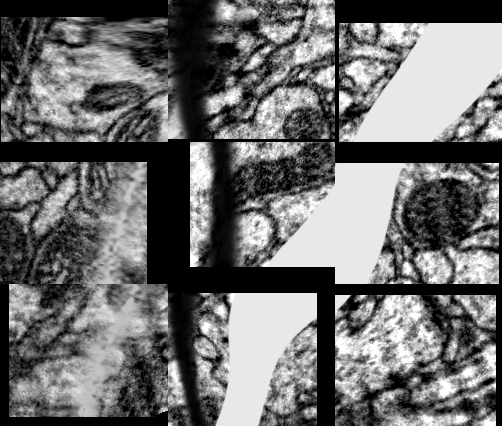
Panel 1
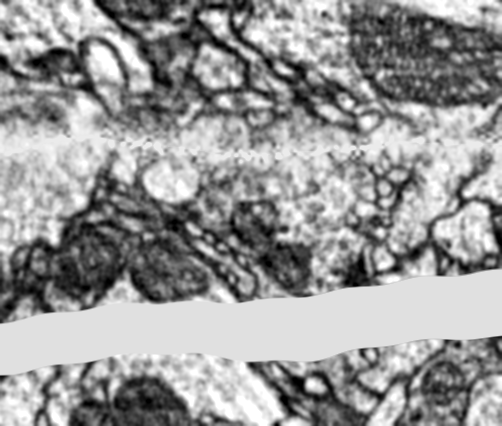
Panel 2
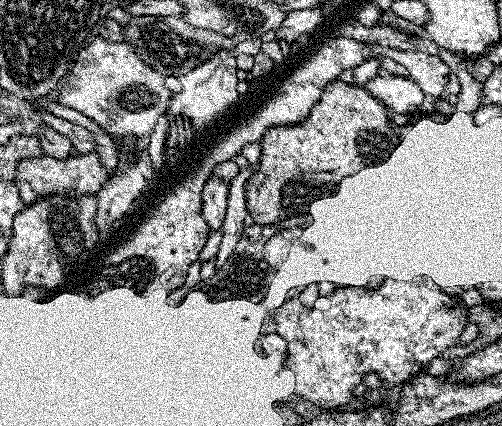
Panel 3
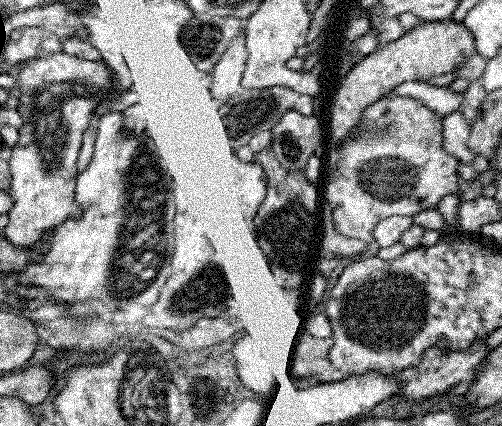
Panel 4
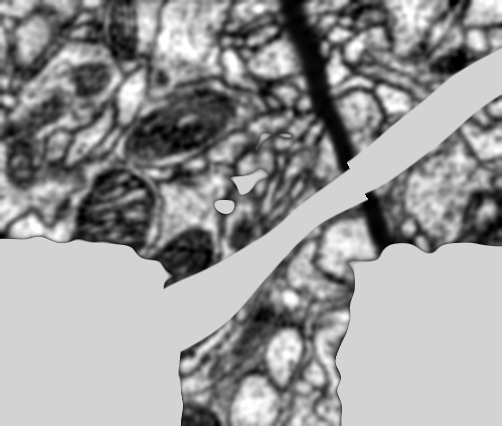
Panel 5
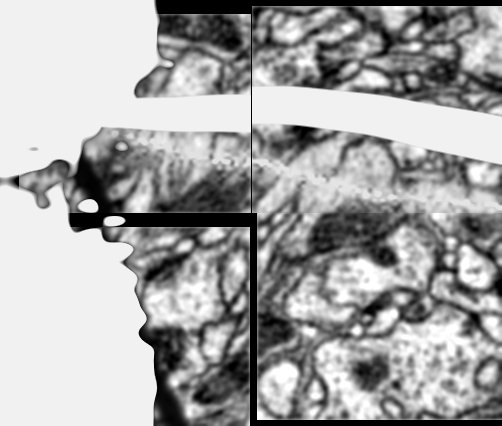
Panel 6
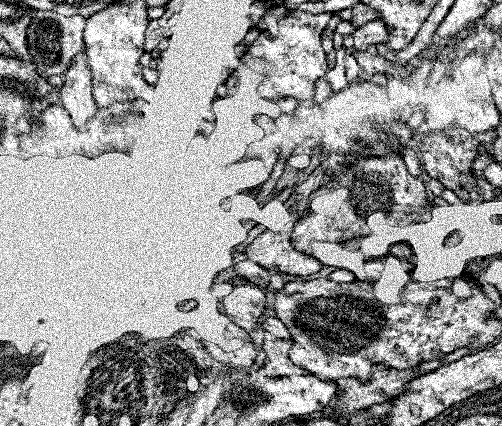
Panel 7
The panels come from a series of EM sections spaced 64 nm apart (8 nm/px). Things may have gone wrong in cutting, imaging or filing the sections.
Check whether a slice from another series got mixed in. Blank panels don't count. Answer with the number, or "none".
2

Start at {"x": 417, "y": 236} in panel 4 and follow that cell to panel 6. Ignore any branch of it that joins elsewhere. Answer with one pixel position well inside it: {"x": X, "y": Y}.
{"x": 385, "y": 318}

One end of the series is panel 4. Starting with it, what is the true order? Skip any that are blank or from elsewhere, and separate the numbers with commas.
4, 7, 5, 6, 3, 1

